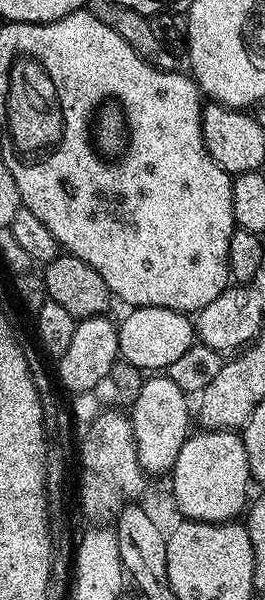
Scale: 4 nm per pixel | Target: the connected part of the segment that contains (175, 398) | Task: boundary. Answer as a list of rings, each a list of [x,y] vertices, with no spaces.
[[[150,375],[143,380],[140,395],[136,395],[128,416],[134,428],[138,465],[146,470],[147,474],[169,474],[173,470],[176,455],[180,455],[180,447],[184,447],[186,438],[191,432],[192,405],[186,400],[188,394],[167,375]]]

